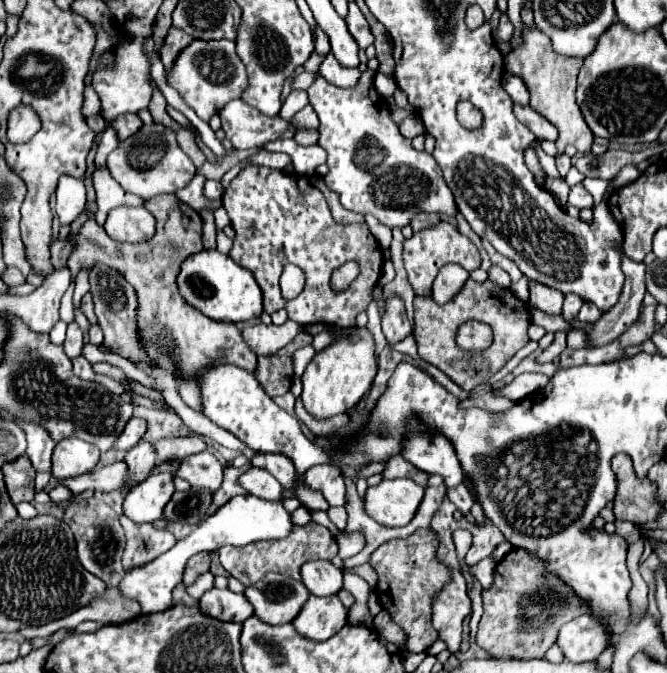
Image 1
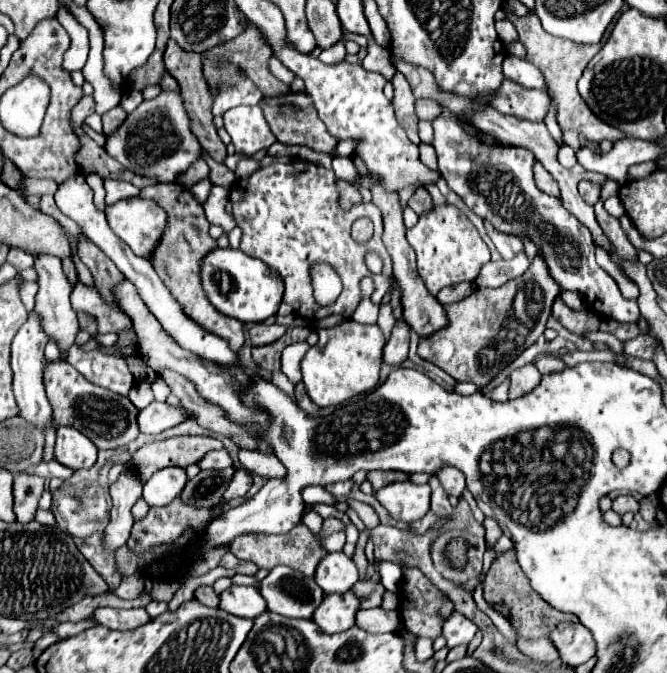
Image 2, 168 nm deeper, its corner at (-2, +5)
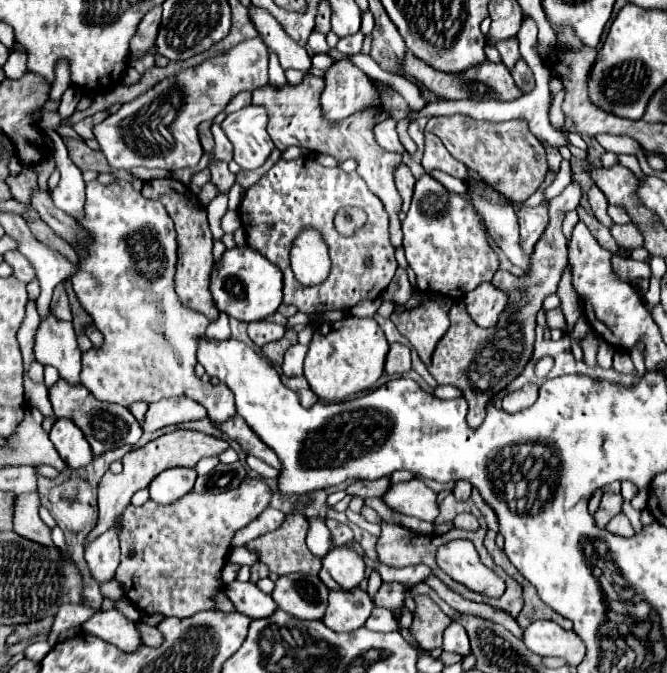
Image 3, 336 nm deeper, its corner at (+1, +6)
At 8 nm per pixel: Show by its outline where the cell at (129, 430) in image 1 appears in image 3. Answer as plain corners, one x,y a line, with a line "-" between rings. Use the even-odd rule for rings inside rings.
181,396
181,398
169,398
169,400
159,400
149,404
149,410
145,414
145,422
141,424
141,428
143,432
155,432
169,424
201,420
201,418
207,418
207,410
195,400

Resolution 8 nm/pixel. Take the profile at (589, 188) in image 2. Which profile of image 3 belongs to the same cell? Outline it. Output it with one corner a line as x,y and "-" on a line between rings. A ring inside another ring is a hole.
571,182
559,196
549,200
549,226
541,234
539,242
535,244
535,252
529,262
529,270
525,276
515,276
511,272
499,270
493,278
493,286
507,292
507,308
501,312
499,320
491,328
481,328
473,322
473,318
467,314
465,304
453,302
449,310
451,326
445,332
445,336
439,340
431,364
427,366
433,378
439,384
451,384
463,390
463,396
469,402
469,418
467,424
477,428
485,418
485,404
491,400
491,396
499,390
503,390
515,376
521,374
523,366
529,362
533,352
533,340
535,340
535,316
543,306
543,300
549,294
555,294
559,288
559,280
567,268
565,262
565,246
567,238
561,232
561,220
563,214
569,210
575,210
581,202
581,184
-
473,392
487,392
489,396
475,396

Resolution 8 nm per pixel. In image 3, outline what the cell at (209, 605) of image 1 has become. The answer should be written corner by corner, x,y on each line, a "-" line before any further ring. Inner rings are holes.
231,582
225,586
225,594
233,602
235,610
249,618
265,618
277,610
277,604
269,594
263,594
253,582

